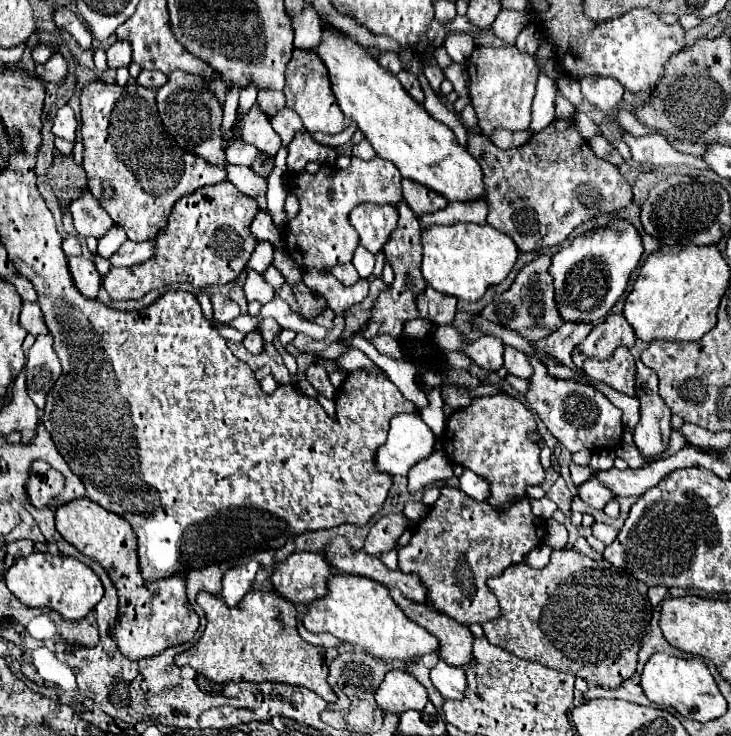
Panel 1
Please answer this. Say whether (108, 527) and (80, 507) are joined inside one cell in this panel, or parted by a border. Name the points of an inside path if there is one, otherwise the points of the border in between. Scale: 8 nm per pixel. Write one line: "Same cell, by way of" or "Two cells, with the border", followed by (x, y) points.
Same cell, by way of (93, 521)

